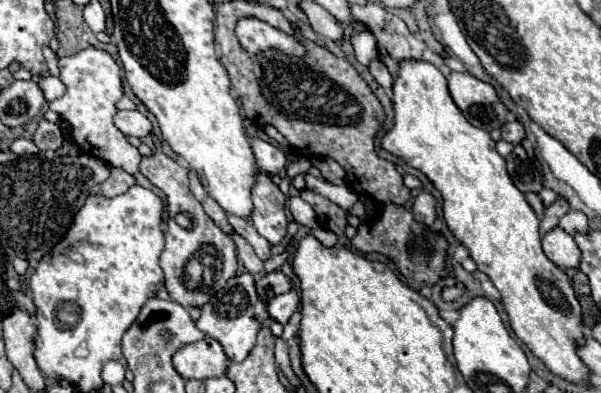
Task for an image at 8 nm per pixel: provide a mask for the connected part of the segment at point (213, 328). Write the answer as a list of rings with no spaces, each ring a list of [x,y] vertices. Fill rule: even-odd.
[[[238,274],[232,280],[228,280],[228,284],[220,292],[216,292],[216,296],[208,304],[202,306],[202,314],[196,326],[206,336],[218,340],[230,360],[240,362],[248,356],[248,352],[252,350],[252,344],[256,344],[256,334],[260,330],[260,324],[266,318],[268,318],[266,306],[260,302],[256,294],[252,274]]]

